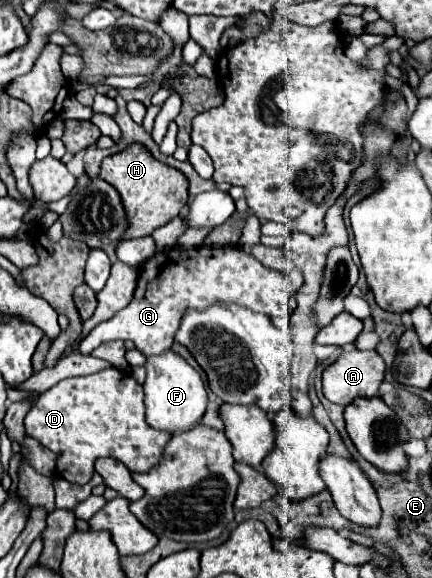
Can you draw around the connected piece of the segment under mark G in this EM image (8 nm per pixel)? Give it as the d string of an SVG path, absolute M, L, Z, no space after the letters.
M239 245L161 249L139 267L139 279L131 303L91 329L81 341L79 353L91 353L105 341L131 339L135 347L149 357L175 343L179 323L189 309L205 311L215 303L237 303L253 313L265 313L267 317L289 317L297 307L295 293L297 291L287 273L265 267L259 259L241 251Z

